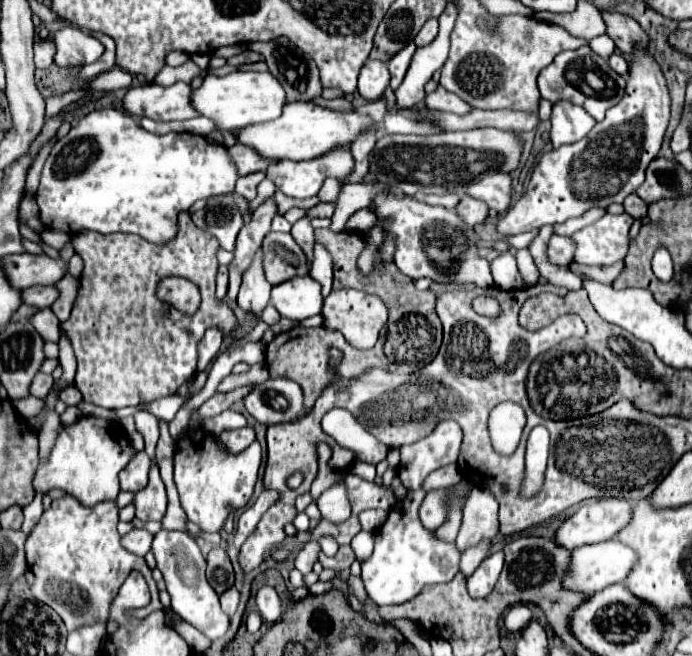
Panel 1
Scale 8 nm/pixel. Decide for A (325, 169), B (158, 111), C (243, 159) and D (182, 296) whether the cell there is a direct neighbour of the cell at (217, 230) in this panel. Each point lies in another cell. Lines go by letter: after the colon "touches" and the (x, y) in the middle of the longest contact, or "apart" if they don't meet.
A: apart
B: apart
C: apart
D: apart

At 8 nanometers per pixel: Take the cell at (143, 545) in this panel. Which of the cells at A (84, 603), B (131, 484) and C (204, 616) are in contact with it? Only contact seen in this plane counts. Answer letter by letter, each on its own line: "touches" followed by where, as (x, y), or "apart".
A: touches (129, 550)
B: apart
C: touches (151, 543)

